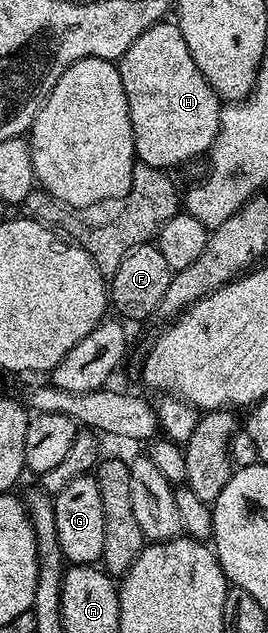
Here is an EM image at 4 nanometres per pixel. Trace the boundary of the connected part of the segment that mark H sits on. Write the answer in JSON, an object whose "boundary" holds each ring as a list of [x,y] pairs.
{"boundary":[[[178,22],[154,23],[145,29],[117,60],[117,66],[121,85],[125,85],[138,162],[172,169],[210,152],[219,132],[221,100],[197,69]]]}

